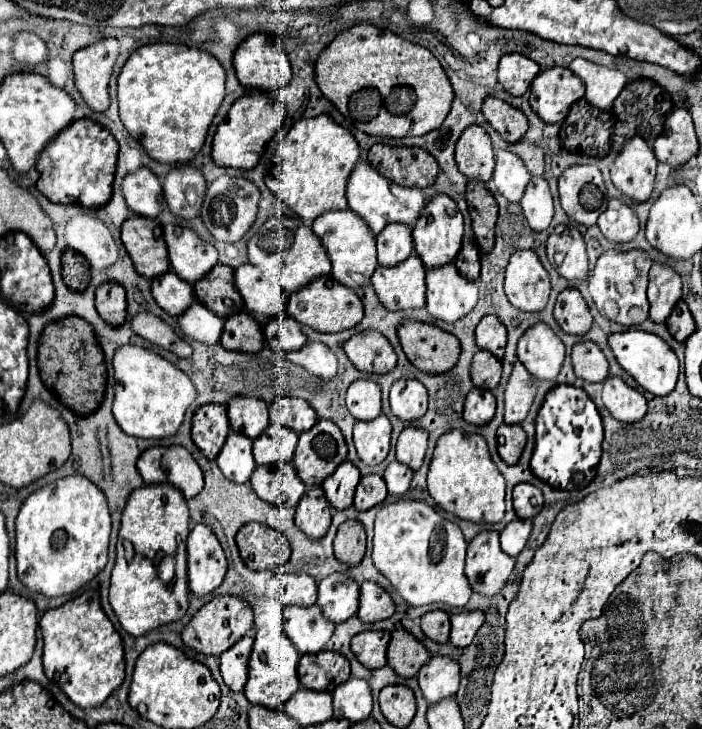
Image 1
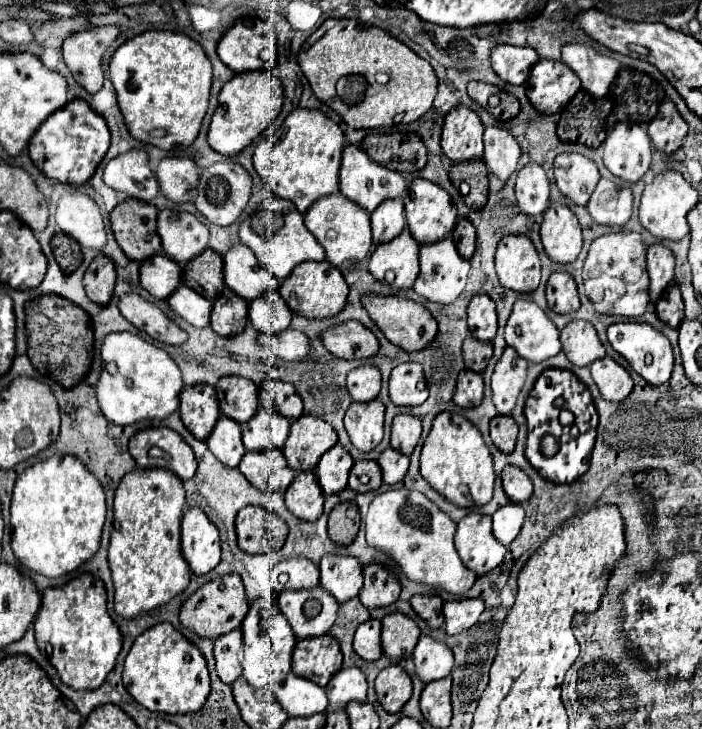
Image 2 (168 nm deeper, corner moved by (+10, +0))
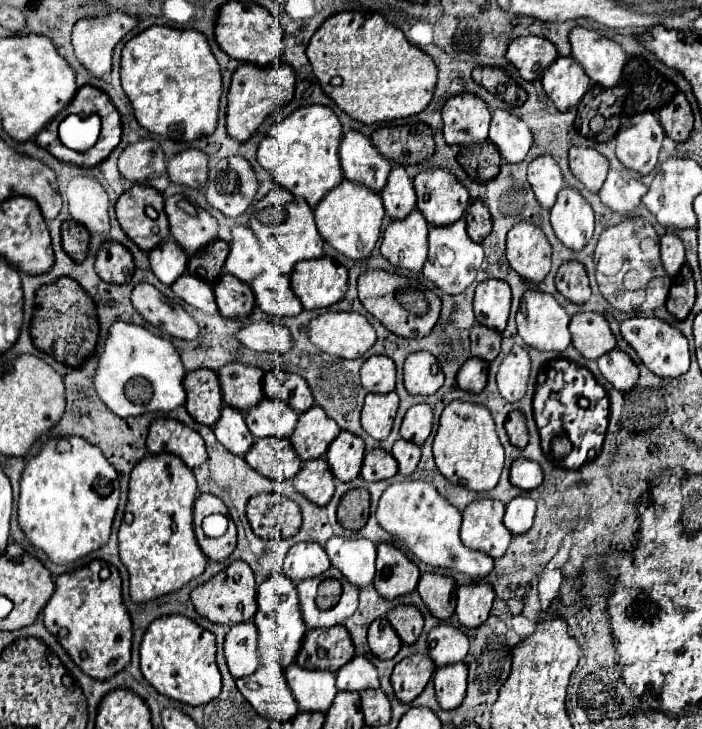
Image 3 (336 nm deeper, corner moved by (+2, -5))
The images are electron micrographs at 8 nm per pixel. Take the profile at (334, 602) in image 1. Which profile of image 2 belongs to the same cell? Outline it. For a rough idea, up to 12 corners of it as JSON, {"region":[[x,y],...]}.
{"region":[[323,556],[319,586],[339,604],[361,590],[351,556]]}

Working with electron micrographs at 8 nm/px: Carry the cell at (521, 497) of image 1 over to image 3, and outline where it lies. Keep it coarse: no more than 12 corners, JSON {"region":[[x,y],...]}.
{"region":[[531,459],[511,463],[511,483],[523,491],[543,483],[541,465]]}

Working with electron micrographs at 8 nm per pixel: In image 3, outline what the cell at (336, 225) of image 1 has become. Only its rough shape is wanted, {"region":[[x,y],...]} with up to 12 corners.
{"region":[[343,179],[315,207],[321,237],[353,261],[373,251],[381,195]]}

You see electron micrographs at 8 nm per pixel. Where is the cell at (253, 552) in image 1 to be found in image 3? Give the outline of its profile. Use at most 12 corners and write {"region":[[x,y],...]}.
{"region":[[259,493],[247,519],[263,539],[293,537],[301,509],[281,493]]}

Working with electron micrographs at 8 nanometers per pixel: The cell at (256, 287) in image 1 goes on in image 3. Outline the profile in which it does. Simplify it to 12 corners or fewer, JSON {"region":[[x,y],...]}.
{"region":[[235,225],[225,271],[251,283],[263,271],[259,241]]}

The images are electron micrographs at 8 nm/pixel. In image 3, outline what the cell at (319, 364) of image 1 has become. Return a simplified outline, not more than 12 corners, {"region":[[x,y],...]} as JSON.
{"region":[[251,321],[235,333],[253,351],[285,353],[293,339],[285,325]]}

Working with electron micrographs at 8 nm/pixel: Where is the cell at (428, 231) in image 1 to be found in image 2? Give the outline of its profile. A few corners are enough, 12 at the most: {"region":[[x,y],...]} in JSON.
{"region":[[417,178],[405,194],[407,228],[421,246],[457,224],[451,196]]}

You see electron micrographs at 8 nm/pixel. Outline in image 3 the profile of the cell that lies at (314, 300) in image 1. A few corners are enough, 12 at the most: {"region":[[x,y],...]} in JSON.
{"region":[[327,255],[299,261],[291,289],[305,309],[347,291],[347,269]]}

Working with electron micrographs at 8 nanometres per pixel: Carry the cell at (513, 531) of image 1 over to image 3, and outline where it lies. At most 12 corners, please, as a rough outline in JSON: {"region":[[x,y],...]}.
{"region":[[517,495],[507,503],[503,523],[513,535],[529,531],[535,501]]}

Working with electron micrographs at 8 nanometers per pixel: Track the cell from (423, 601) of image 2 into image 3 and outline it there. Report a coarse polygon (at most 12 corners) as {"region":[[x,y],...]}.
{"region":[[423,573],[417,591],[435,617],[455,611],[451,577]]}

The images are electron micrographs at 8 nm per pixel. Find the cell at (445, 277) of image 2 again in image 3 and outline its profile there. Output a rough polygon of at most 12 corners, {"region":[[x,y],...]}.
{"region":[[465,219],[429,225],[423,275],[445,293],[465,291],[483,247]]}

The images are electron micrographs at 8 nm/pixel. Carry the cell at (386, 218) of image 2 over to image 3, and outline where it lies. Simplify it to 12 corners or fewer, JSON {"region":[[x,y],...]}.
{"region":[[395,165],[381,191],[391,219],[405,219],[415,207],[413,183]]}

